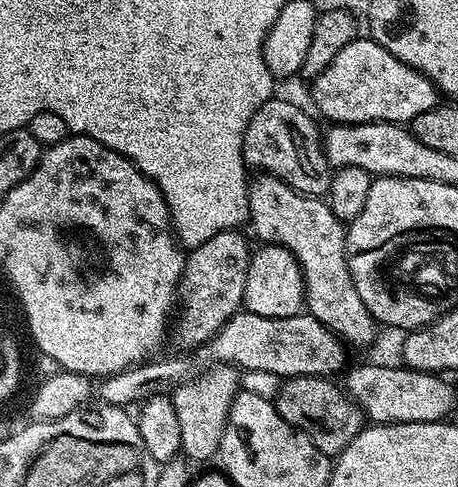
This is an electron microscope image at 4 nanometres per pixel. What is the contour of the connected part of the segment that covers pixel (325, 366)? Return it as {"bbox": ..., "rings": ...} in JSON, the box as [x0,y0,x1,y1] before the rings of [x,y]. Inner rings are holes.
{"bbox":[97,310,348,408],"rings":[[[240,310],[212,340],[190,354],[171,354],[165,360],[152,359],[150,362],[136,364],[112,376],[104,376],[98,381],[97,396],[105,404],[118,408],[138,405],[150,396],[170,393],[184,380],[211,365],[230,364],[231,367],[247,372],[268,372],[278,378],[292,376],[334,377],[334,372],[342,373],[348,367],[348,349],[344,341],[334,336],[328,328],[310,314],[269,318]]]}

